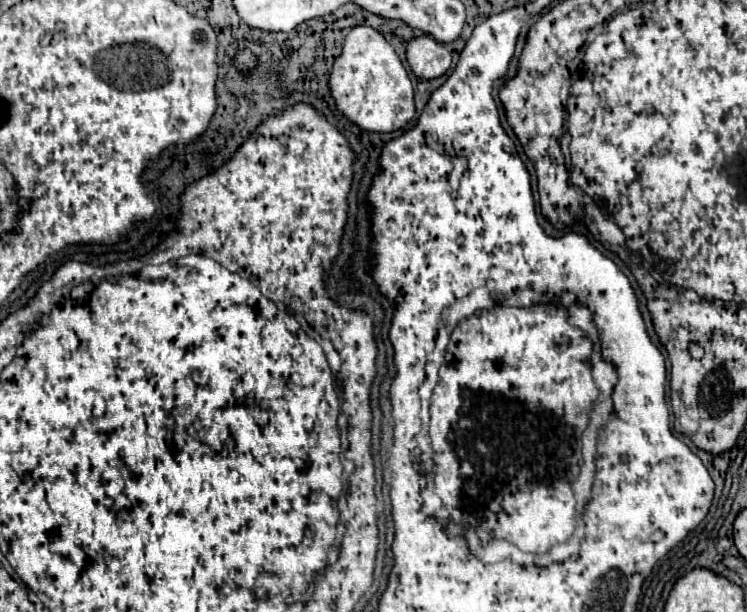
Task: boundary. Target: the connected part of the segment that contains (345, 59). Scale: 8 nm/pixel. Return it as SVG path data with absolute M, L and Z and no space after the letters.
M368 25L354 27L346 37L342 53L332 65L328 87L338 111L364 131L390 133L402 129L416 113L412 81L400 57L382 33Z

